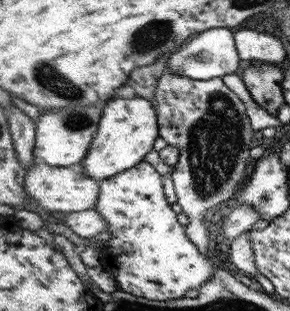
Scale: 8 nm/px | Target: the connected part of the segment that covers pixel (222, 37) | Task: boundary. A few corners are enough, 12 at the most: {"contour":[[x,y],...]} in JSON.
{"contour":[[209,28],[172,52],[178,76],[236,73],[234,33]]}

